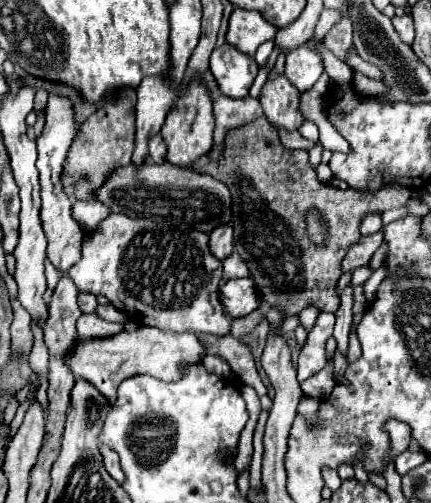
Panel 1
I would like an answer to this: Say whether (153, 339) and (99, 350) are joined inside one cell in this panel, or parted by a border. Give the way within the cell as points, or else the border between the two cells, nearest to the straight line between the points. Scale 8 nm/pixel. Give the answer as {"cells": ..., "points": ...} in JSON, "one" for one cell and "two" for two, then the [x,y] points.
{"cells":"one","points":[[126,347]]}

